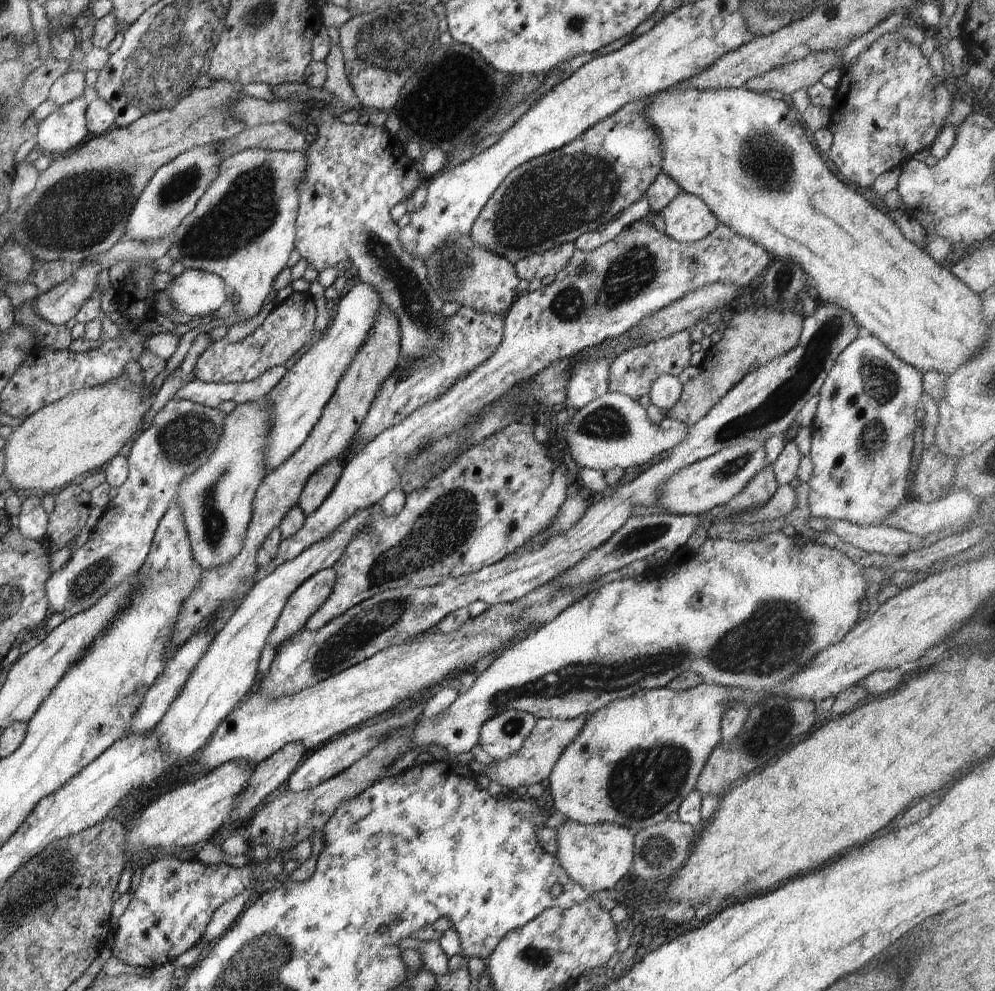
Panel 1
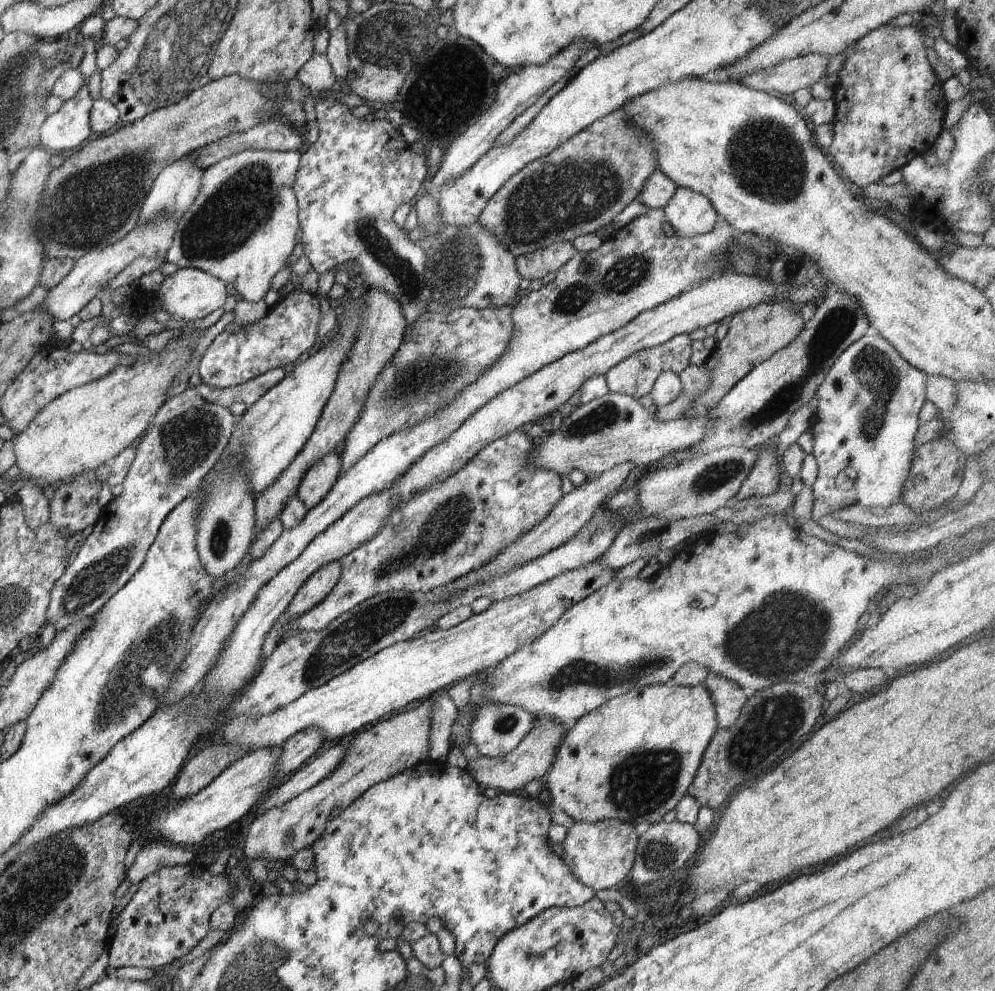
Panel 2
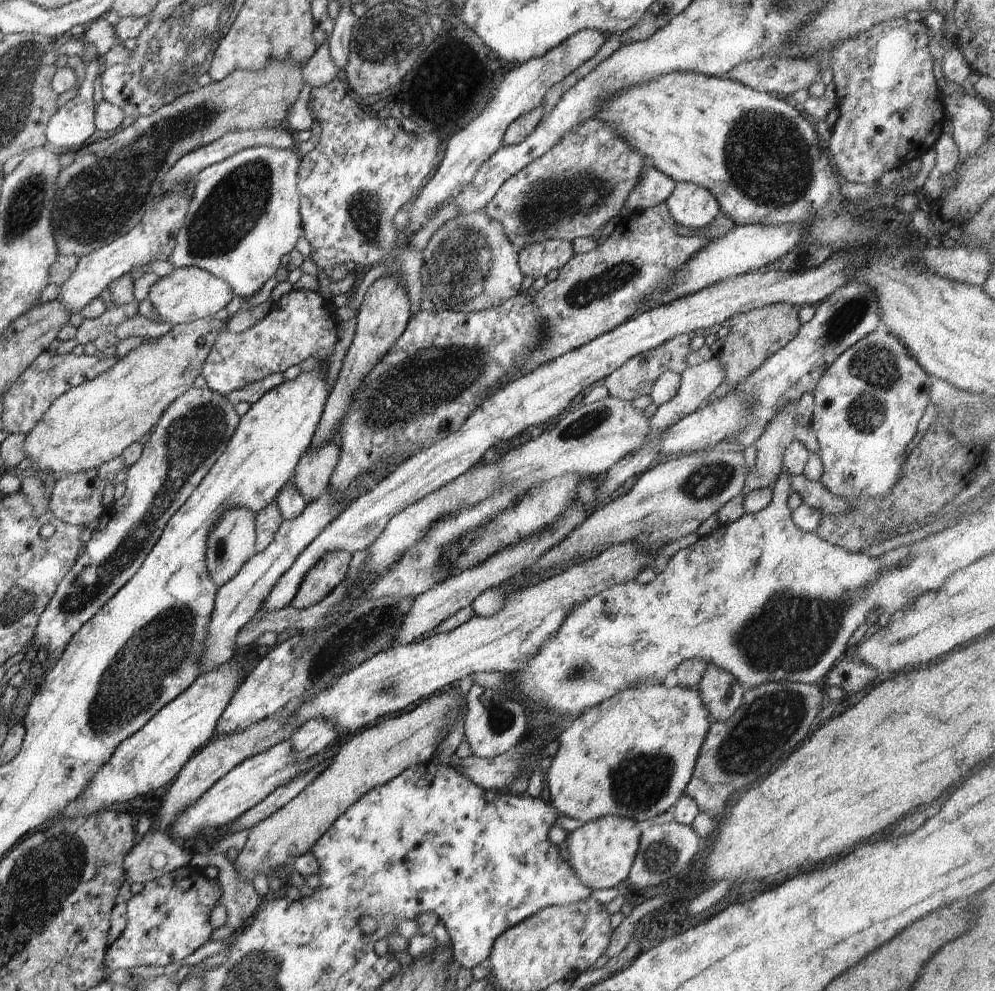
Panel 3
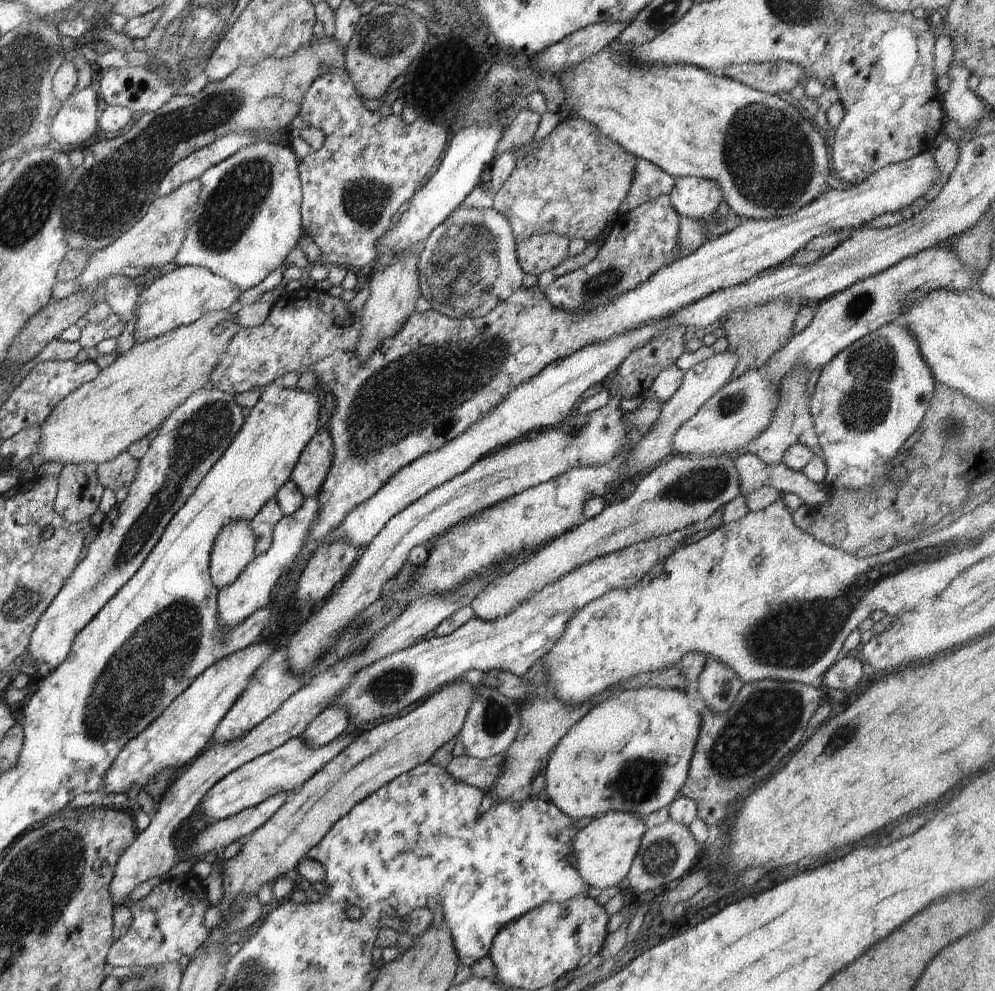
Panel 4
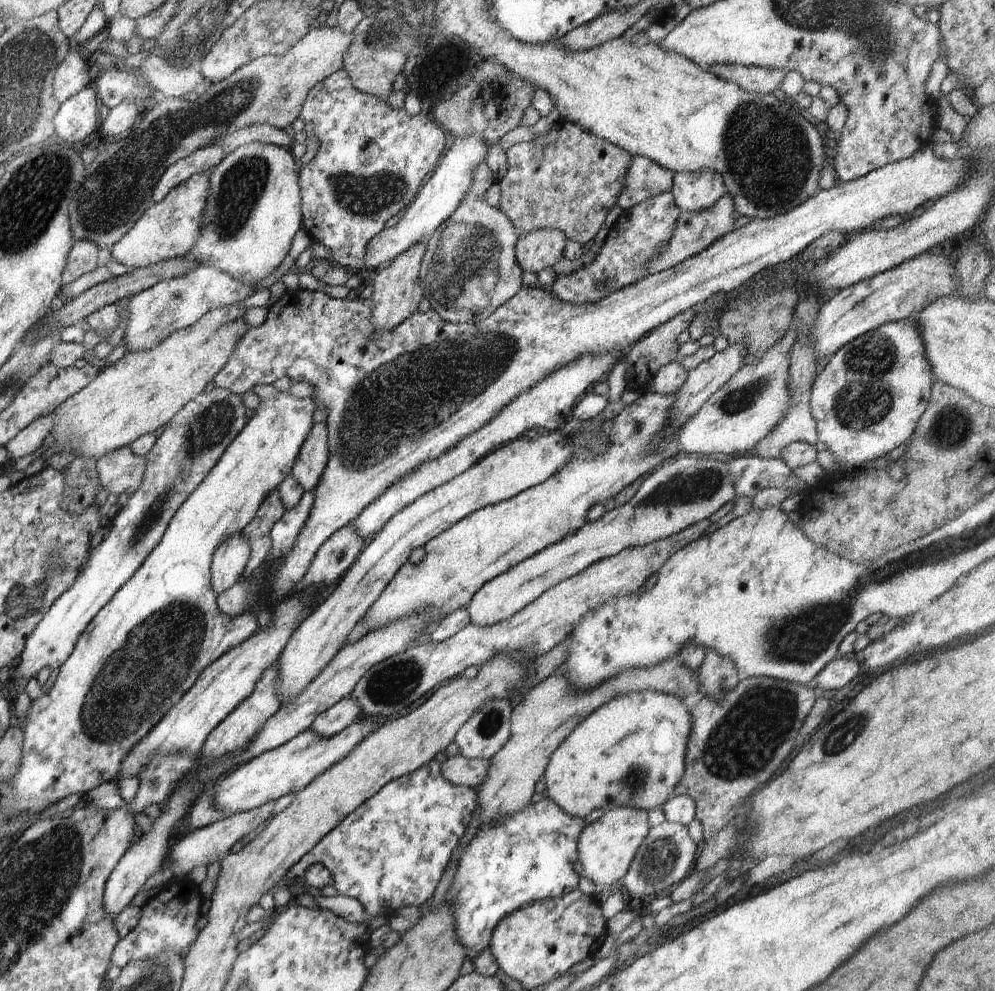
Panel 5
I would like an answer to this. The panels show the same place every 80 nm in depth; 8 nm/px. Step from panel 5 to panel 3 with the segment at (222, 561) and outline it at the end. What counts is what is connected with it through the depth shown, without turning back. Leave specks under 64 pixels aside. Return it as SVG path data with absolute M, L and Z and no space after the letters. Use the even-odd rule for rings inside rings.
M236 504L234 508L226 508L226 512L218 518L218 522L212 526L208 538L206 538L206 566L210 579L220 587L232 580L240 568L255 556L255 524L256 512L250 512L250 508L244 508L242 504Z

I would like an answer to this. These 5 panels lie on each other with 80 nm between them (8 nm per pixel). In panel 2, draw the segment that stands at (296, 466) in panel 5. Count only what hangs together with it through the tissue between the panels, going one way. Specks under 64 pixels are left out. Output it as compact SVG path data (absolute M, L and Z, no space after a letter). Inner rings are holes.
M330 452L322 460L318 460L302 478L297 497L307 510L318 506L329 494L342 473L339 452Z

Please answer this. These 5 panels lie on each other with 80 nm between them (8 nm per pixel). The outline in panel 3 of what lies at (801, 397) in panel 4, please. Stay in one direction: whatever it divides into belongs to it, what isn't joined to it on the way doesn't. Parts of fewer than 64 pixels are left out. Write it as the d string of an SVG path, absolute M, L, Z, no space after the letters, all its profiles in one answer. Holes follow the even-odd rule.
M788 404L786 408L782 408L778 412L778 416L774 416L774 420L770 420L770 424L766 426L766 432L760 436L760 440L754 442L753 448L756 448L756 459L752 472L748 472L744 484L743 494L746 496L752 490L760 490L760 488L770 488L773 490L775 482L779 478L780 472L783 470L783 455L786 448L793 442L799 441L805 448L812 448L812 453L818 453L818 442L816 442L816 434L811 428L811 424L798 424L796 422L797 404Z

